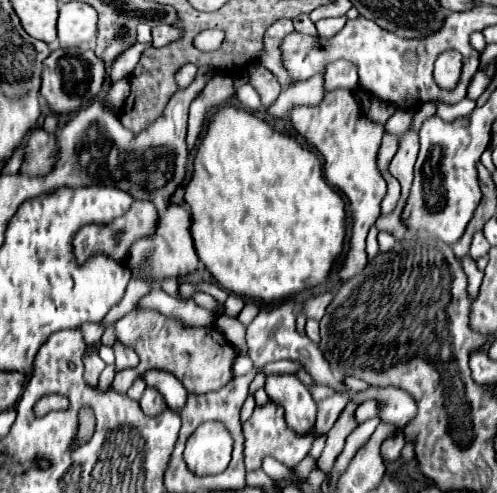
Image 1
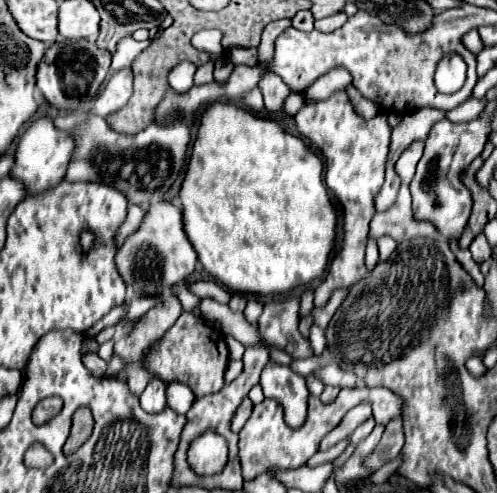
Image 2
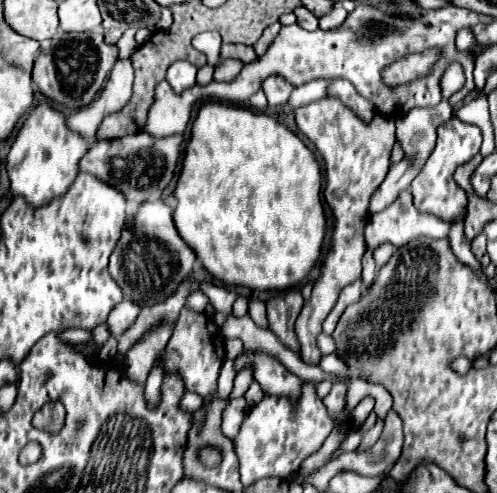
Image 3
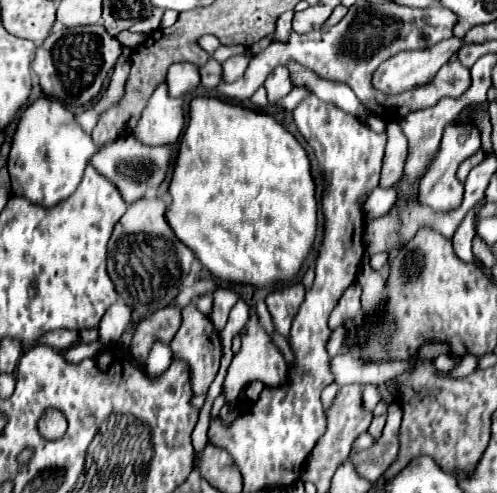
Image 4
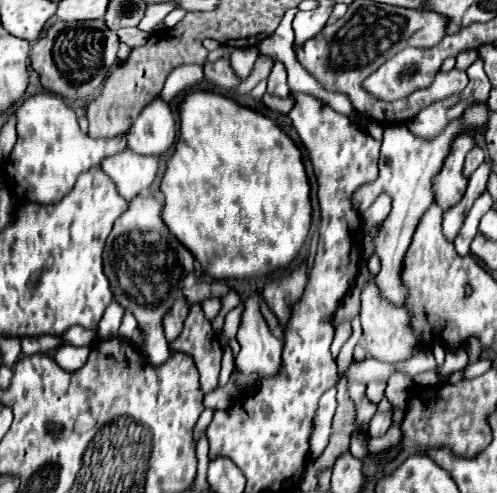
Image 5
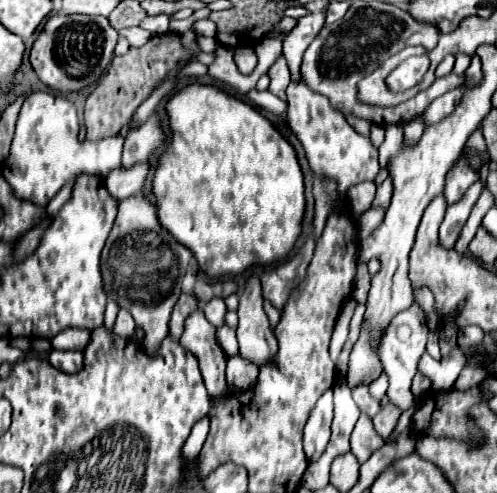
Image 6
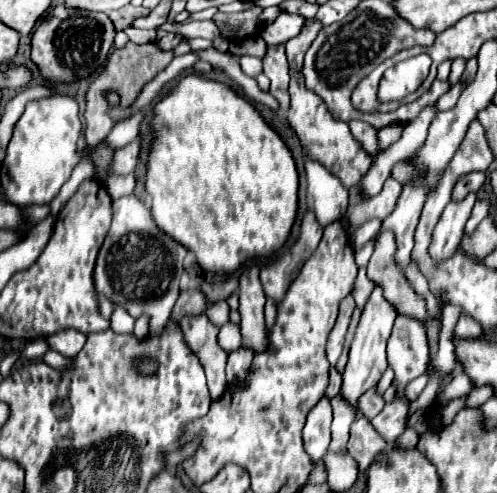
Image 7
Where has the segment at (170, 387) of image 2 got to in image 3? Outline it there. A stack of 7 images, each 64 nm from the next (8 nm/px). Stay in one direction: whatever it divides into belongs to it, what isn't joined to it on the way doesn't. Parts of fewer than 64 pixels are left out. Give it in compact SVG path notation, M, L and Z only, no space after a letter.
M184 390L184 394L182 394L182 398L180 398L180 410L186 410L186 412L194 412L196 408L200 408L200 404L202 404L202 398L200 396L196 396L196 394L192 394L192 392L188 392L188 390Z

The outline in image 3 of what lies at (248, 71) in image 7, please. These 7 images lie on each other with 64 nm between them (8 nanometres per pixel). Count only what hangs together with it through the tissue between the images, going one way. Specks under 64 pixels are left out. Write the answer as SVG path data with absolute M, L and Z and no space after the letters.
M222 60L214 70L214 80L216 82L234 80L236 72L240 72L240 68L242 68L242 62L238 62L238 60Z

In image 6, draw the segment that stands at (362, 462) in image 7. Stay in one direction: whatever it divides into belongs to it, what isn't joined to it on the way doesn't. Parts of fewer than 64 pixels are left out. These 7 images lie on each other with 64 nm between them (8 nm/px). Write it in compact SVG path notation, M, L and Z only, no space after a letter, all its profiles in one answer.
M361 414L356 422L356 428L350 438L352 454L358 458L358 462L366 462L374 450L384 446L384 440L376 436L376 430L372 428L372 420L366 414Z

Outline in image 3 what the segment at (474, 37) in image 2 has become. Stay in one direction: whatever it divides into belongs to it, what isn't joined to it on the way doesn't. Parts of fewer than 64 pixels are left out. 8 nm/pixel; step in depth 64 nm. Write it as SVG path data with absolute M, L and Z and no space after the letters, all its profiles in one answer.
M464 28L464 30L458 32L458 36L456 36L456 46L460 46L462 50L472 50L476 44L478 44L478 42L476 42L472 30L466 30L466 28Z

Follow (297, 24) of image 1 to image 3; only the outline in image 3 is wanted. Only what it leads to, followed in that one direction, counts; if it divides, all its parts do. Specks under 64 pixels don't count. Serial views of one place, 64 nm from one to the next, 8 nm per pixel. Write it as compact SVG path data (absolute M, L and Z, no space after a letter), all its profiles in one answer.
M305 6L296 8L294 10L294 14L296 15L297 23L301 28L307 31L314 31L319 28L317 18L316 18L316 24L313 24L312 19L314 18L314 16Z

